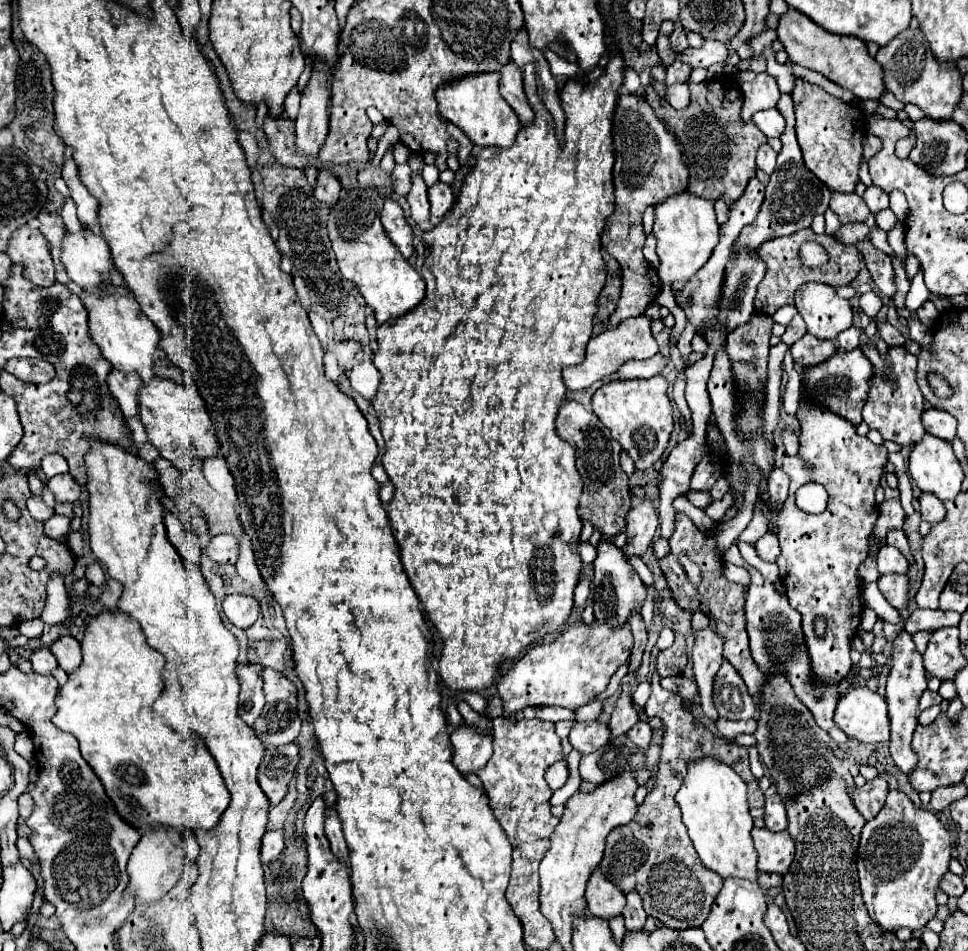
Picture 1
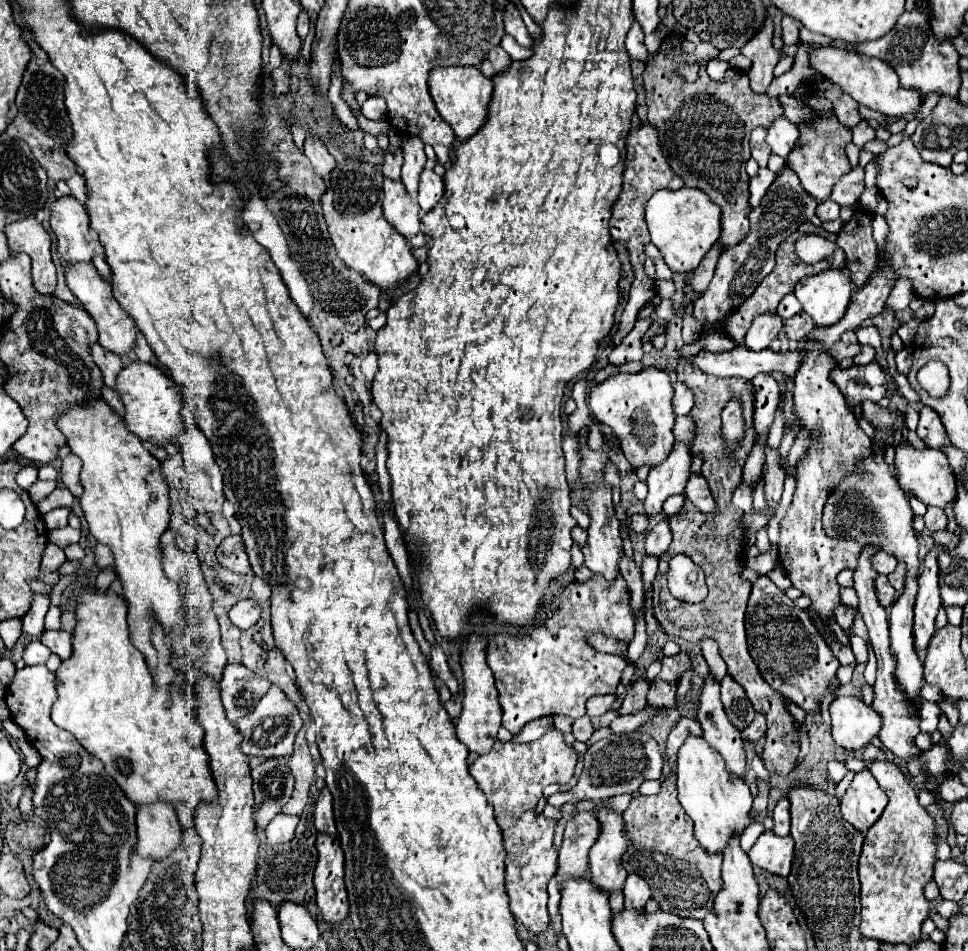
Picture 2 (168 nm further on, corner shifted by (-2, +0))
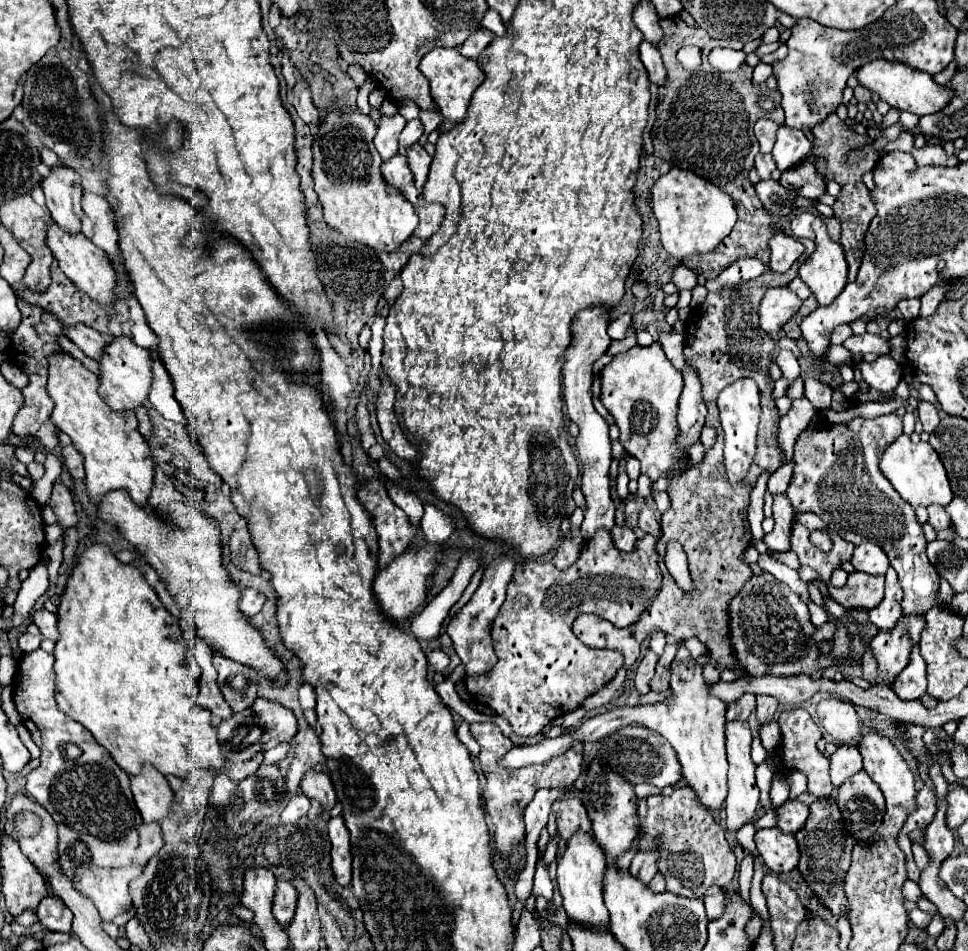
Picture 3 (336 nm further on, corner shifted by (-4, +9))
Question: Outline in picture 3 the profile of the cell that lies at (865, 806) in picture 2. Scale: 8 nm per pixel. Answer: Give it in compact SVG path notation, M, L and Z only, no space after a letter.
M865 771L855 773L839 787L837 803L845 829L857 841L869 839L877 825L881 825L881 817L885 813L885 797L881 789L869 781L869 775Z

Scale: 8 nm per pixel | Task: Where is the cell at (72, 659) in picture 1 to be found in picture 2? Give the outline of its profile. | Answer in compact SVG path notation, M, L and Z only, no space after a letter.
M45 630L41 644L45 644L61 660L67 660L71 656L71 634L65 630Z

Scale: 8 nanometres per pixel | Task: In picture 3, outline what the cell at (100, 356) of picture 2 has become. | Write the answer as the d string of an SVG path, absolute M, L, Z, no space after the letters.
M73 325L73 327L67 327L65 335L75 341L75 345L89 357L93 359L101 359L107 343L103 339L101 333L97 333L95 329L87 327L87 325Z

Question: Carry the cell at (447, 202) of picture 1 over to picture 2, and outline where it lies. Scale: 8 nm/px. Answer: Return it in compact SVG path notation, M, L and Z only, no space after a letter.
M423 170L419 178L419 194L417 202L421 210L431 210L443 196L443 178L437 176L433 170Z

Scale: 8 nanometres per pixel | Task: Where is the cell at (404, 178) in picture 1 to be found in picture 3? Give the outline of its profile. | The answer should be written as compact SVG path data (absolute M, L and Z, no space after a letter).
M401 115L395 117L385 117L379 123L377 135L375 135L375 147L381 155L383 161L389 161L397 153L397 143L399 143L399 133L405 127L405 119Z

